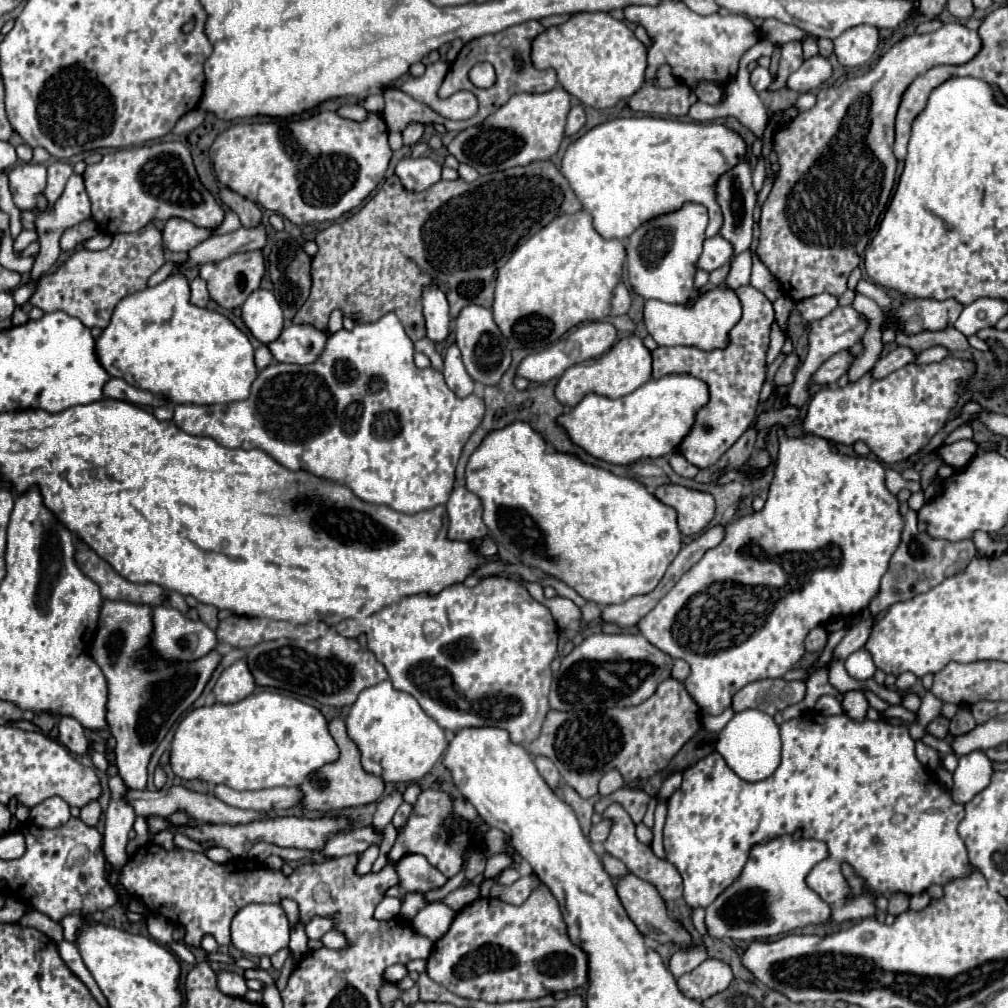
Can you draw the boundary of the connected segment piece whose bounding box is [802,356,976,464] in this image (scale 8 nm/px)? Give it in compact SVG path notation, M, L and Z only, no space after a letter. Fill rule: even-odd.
M946 356L942 362L926 366L908 364L886 378L874 378L872 372L866 372L862 378L848 382L844 388L826 386L818 390L808 402L802 430L804 434L846 446L862 440L878 456L878 460L886 464L906 460L944 428L958 402L960 390L968 384L974 370L976 364L972 360Z

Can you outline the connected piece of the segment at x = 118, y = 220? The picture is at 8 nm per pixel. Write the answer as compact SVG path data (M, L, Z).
M156 142L142 148L118 150L106 154L98 164L90 164L84 172L86 192L92 202L92 220L106 234L132 234L152 220L168 220L172 216L190 220L198 228L216 228L224 220L224 210L214 196L200 184L192 164L190 150L182 142Z

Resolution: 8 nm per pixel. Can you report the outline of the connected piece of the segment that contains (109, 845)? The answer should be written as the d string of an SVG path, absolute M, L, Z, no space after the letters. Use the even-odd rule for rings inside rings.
M114 776L108 780L110 788L110 804L106 808L106 830L104 830L104 854L106 860L114 866L114 870L122 868L122 862L126 862L126 844L128 844L128 832L132 830L132 824L136 820L134 808L126 800L128 786L120 776Z

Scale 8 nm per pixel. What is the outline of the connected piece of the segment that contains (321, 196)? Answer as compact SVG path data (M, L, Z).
M318 112L310 118L284 120L284 122L256 122L234 124L224 130L210 148L218 180L242 194L244 198L264 206L270 212L282 214L294 224L338 220L342 214L360 206L360 202L380 184L388 168L392 150L388 146L386 122L380 114L368 112L364 122L354 122L338 116L336 112Z

